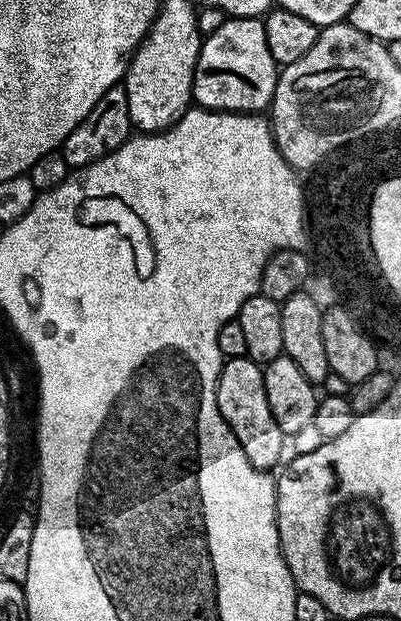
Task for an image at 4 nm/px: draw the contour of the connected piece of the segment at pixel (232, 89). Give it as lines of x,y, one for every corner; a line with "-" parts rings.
230,17
202,42
194,72
193,100
217,113
256,113
269,110
274,100
279,65
268,51
265,24
256,17

